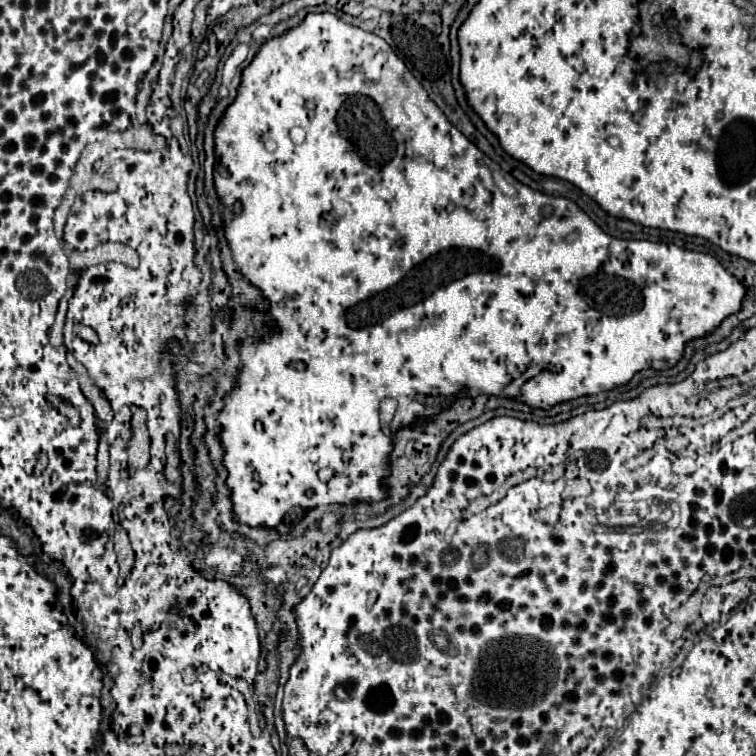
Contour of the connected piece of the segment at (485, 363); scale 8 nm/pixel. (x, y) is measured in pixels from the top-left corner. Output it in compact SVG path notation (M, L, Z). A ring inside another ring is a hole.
M330 12L308 14L300 26L288 30L280 38L264 42L250 66L244 68L238 96L218 124L214 142L216 156L220 156L220 162L214 168L216 192L224 208L232 214L232 220L224 220L226 240L236 268L272 302L272 316L276 322L274 328L264 328L260 342L242 342L240 376L234 390L224 400L224 410L218 414L222 424L222 446L226 448L224 466L230 472L228 488L232 492L234 516L238 522L248 526L268 526L278 532L290 532L292 526L284 522L284 510L292 510L294 506L312 508L334 502L350 504L358 500L384 500L386 492L380 486L380 480L390 474L388 456L392 452L392 438L386 436L380 426L380 400L386 396L398 400L394 428L414 426L420 418L442 410L440 402L424 402L424 398L478 394L504 396L504 388L512 380L520 378L522 372L540 366L540 372L522 384L518 400L534 408L552 408L566 400L622 386L640 370L662 370L674 366L688 340L712 332L726 316L738 312L744 300L746 288L742 282L728 274L714 256L664 242L614 238L602 232L602 228L572 200L548 196L514 180L448 122L444 112L428 98L420 82L412 78L412 72L380 36L346 24ZM294 126L300 126L306 132L306 140L300 146L290 140L290 128ZM494 172L500 172L510 184L514 184L518 196L504 196L494 184ZM322 466L334 470L334 476L328 482L320 482L316 476ZM308 490L314 494L308 496Z

